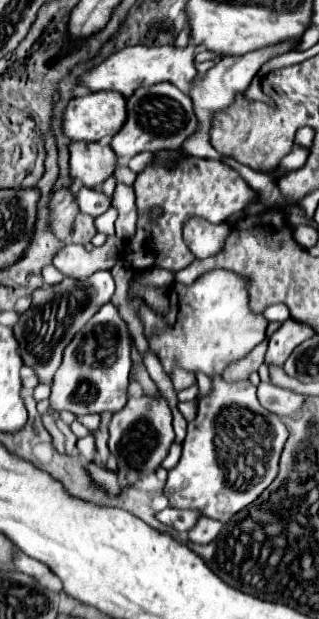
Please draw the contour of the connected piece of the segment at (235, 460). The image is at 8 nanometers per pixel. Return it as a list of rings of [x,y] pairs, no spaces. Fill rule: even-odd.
[[[220,375],[212,377],[214,391],[210,397],[198,399],[198,415],[188,423],[188,435],[182,443],[182,457],[178,465],[168,471],[164,495],[170,507],[194,509],[204,517],[226,523],[234,513],[250,505],[278,475],[278,459],[288,439],[288,429],[282,419],[266,411],[256,399],[256,387],[250,381],[226,383]]]

